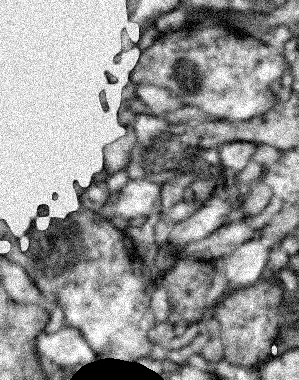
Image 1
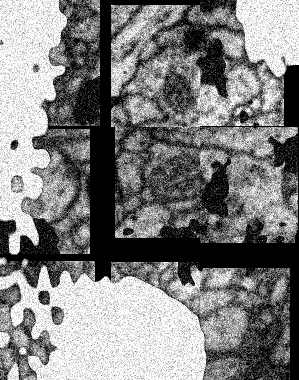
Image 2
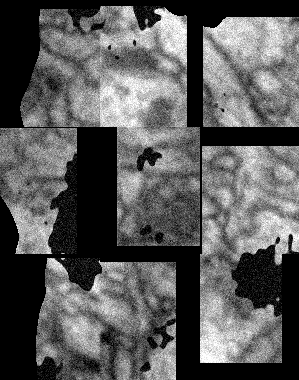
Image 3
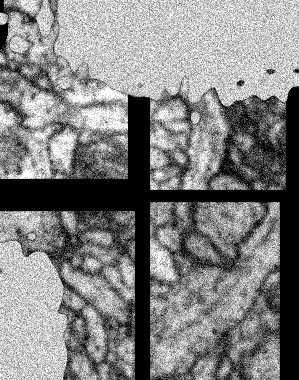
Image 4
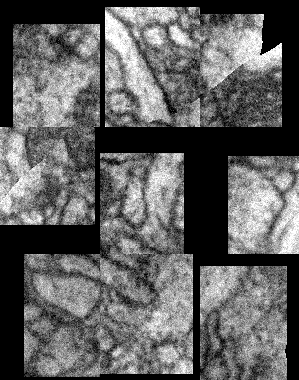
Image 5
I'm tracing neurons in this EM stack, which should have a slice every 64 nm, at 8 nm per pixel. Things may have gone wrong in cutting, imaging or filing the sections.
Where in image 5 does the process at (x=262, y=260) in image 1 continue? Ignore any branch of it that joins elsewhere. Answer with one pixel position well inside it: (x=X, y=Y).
(x=76, y=295)

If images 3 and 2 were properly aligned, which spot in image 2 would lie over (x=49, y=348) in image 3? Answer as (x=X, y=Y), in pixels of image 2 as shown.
(x=252, y=348)

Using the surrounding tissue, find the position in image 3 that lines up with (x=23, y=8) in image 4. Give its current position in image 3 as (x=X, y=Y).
(x=86, y=66)

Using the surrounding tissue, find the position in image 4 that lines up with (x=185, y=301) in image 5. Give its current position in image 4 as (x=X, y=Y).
(x=191, y=337)

